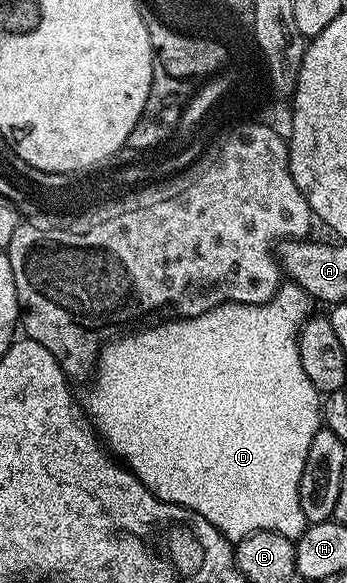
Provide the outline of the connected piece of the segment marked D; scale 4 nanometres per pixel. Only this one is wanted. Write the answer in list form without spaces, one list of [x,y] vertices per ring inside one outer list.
[[[285,283],[272,299],[262,305],[228,301],[226,305],[215,307],[203,315],[165,319],[122,335],[108,342],[101,350],[95,366],[95,376],[91,381],[93,386],[90,387],[85,401],[83,400],[93,428],[114,458],[120,459],[125,468],[131,470],[159,499],[203,515],[207,523],[215,526],[233,543],[242,541],[255,531],[275,531],[284,537],[298,539],[307,526],[303,507],[299,505],[299,481],[303,479],[303,463],[307,463],[311,439],[315,439],[318,429],[323,425],[323,397],[311,383],[311,379],[307,379],[307,371],[303,371],[297,342],[302,323],[311,316],[309,305],[311,306],[311,298],[308,293],[304,293],[297,285]]]

